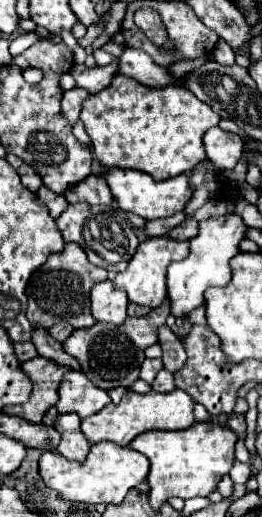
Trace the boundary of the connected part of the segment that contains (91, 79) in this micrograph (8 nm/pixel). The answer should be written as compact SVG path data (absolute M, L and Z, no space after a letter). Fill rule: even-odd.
M113 60L113 62L107 64L107 66L87 68L87 66L75 64L75 66L71 68L71 76L75 78L77 86L89 90L91 94L95 94L95 92L107 88L117 72L119 72L119 62L117 62L117 60Z

